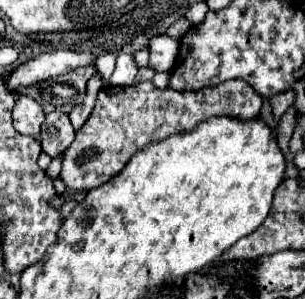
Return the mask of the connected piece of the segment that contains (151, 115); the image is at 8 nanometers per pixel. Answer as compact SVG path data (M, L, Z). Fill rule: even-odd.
M230 79L200 91L176 91L172 87L158 89L152 81L142 81L132 87L104 87L98 93L92 115L82 129L76 131L76 139L64 153L60 177L68 189L90 191L116 177L130 157L150 143L164 141L174 133L194 131L198 123L212 117L250 121L258 115L260 95L242 79Z

